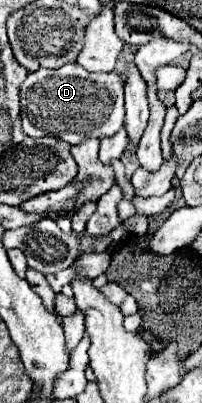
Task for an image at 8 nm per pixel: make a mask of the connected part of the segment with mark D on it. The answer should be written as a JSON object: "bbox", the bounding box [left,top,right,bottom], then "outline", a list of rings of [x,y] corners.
{"bbox":[21,63,125,145],"outline":[[[67,63],[59,69],[39,69],[29,73],[21,85],[23,131],[29,137],[59,135],[71,145],[85,139],[113,137],[125,123],[123,77],[111,73],[89,73],[79,63]]]}

